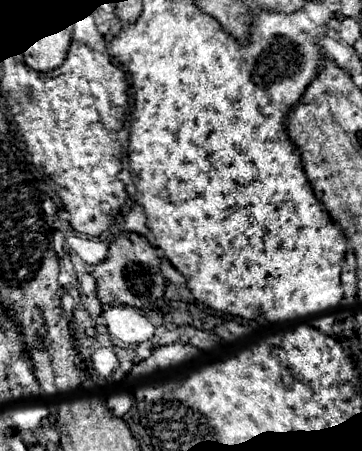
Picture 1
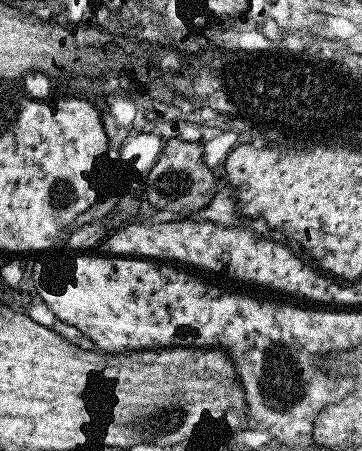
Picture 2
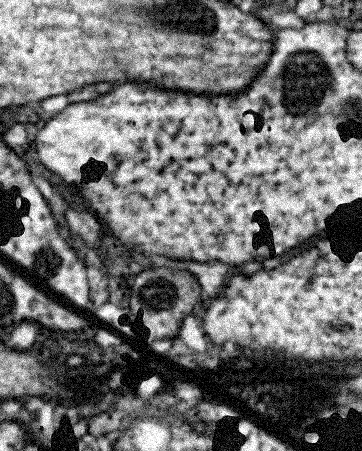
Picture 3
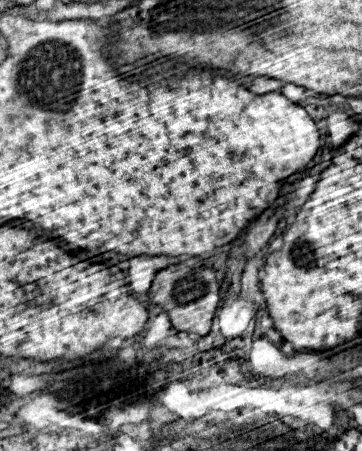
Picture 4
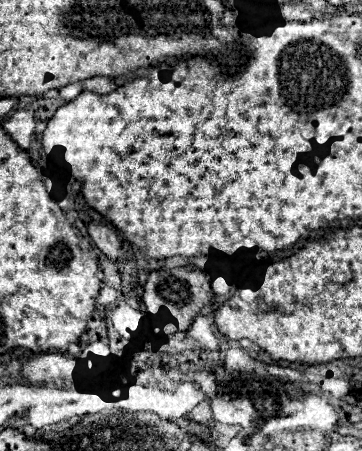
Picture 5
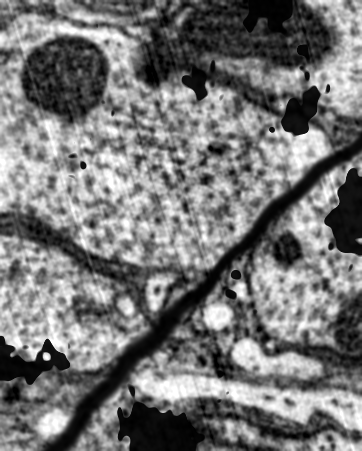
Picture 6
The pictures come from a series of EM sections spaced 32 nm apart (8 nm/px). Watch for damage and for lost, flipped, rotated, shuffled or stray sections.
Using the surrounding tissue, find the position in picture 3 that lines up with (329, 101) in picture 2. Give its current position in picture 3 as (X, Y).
(291, 400)

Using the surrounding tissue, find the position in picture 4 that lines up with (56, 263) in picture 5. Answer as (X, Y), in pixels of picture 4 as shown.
(305, 263)

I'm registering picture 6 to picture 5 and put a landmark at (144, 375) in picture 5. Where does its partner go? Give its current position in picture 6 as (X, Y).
(194, 362)

